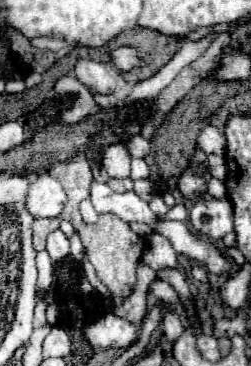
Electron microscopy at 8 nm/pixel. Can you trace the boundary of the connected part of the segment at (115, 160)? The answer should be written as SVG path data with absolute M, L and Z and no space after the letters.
M115 142L109 148L105 148L103 168L107 170L109 178L127 178L129 176L129 164L131 164L131 154L127 150L127 144Z

